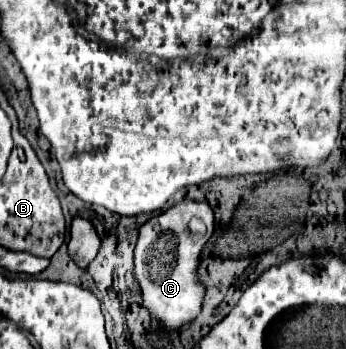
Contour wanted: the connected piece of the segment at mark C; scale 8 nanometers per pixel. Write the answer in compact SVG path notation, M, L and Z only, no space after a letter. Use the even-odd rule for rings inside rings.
M183 199L181 203L177 203L175 207L167 209L165 213L151 217L139 229L139 241L137 241L137 247L135 247L135 277L137 277L141 293L143 293L143 307L151 315L151 329L149 329L149 333L179 331L183 325L189 325L201 313L207 289L199 281L197 269L199 269L201 251L203 251L205 243L211 239L211 235L213 235L213 211L211 211L211 207L207 203L195 203L191 199ZM191 219L199 219L207 227L207 235L199 243L193 243L191 237L189 237L189 221Z

